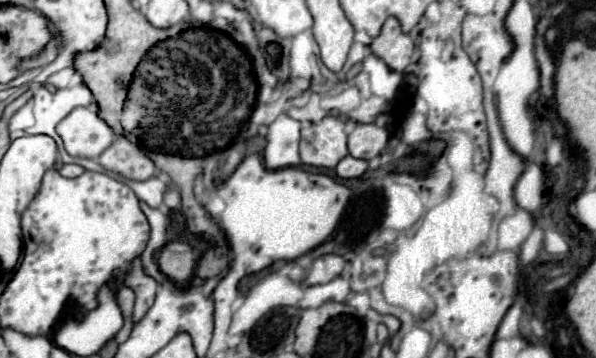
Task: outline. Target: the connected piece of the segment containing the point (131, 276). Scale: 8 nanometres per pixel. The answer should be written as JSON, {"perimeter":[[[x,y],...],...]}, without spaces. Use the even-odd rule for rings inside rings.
{"perimeter":[[[134,259],[132,269],[126,275],[126,283],[124,285],[128,285],[136,295],[132,322],[138,323],[153,305],[158,284],[150,275],[144,273],[144,267],[142,267],[140,259]]]}

